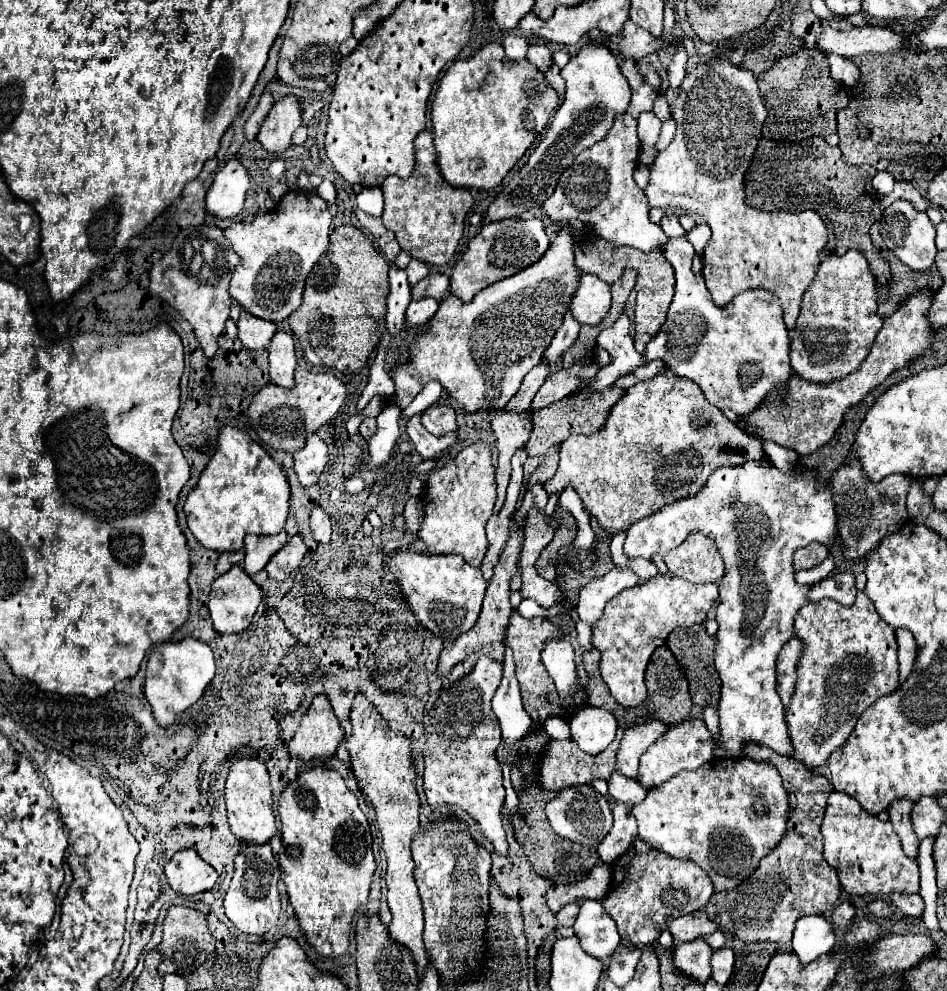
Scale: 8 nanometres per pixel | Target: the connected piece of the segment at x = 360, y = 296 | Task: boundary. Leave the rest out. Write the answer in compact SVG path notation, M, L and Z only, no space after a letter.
M342 225L334 229L330 235L330 247L320 257L316 267L312 267L306 289L302 297L302 305L288 317L290 329L302 345L304 357L310 365L322 365L338 369L340 373L356 371L366 365L368 355L376 349L384 333L384 299L388 295L388 263L374 249L370 237L366 237L358 227Z

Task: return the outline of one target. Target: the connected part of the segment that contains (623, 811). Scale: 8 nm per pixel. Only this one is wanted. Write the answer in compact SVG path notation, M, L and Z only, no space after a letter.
M622 803L622 805L614 805L614 809L612 809L614 825L598 847L600 859L608 865L612 865L616 859L620 859L620 855L624 855L624 851L632 845L632 839L636 837L636 819L630 813L632 807L634 805Z

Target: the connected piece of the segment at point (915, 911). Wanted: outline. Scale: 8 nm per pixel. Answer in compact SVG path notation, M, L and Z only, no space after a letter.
M894 893L890 899L892 899L892 903L896 903L904 911L904 915L914 917L914 919L922 919L924 899L920 895L898 895L898 893Z

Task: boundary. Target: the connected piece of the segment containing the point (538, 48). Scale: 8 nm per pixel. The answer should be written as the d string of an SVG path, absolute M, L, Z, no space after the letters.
M536 41L530 43L530 49L528 49L526 59L528 59L532 65L536 65L542 73L546 73L548 67L552 65L552 53L550 53L550 49L548 49L544 43L536 43Z

